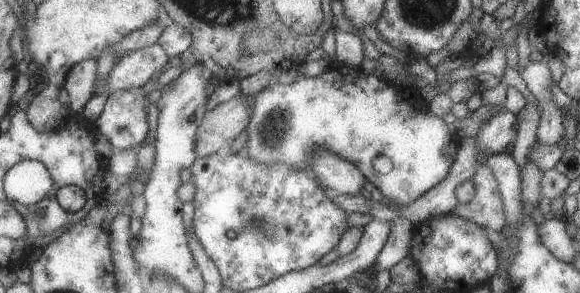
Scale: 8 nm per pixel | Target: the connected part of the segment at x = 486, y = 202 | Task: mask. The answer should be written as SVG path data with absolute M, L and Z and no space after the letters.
M481 164L471 180L474 183L474 191L476 191L474 199L470 203L459 203L454 211L450 211L450 215L474 221L488 231L500 231L507 221L494 171L488 165Z

